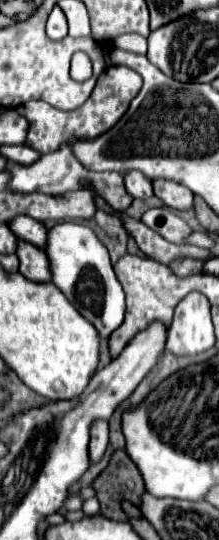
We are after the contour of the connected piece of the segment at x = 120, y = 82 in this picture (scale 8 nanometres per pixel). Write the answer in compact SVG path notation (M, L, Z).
M107 66L103 74L97 78L97 84L89 100L77 110L63 112L45 102L31 100L29 104L23 104L21 108L17 108L17 112L25 116L29 122L29 134L27 134L25 144L29 144L31 148L37 148L37 152L41 154L47 154L47 152L57 150L65 140L71 140L75 136L81 140L97 138L109 128L113 128L113 124L117 124L117 120L127 112L129 102L137 96L139 90L141 90L141 76L135 70L127 66Z

